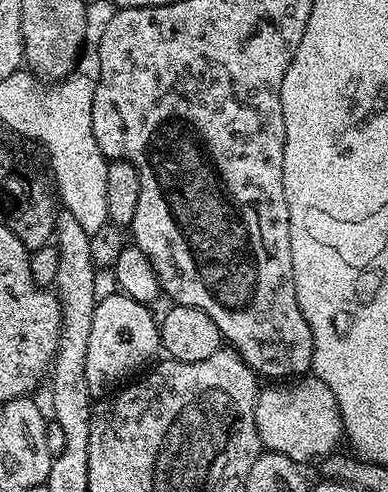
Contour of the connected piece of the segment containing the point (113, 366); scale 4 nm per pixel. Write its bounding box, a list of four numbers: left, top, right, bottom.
[85,292,160,396]

